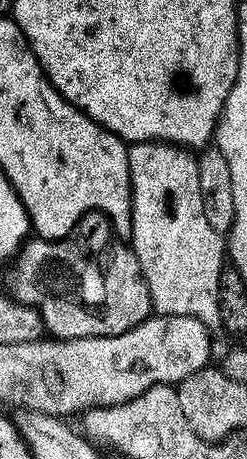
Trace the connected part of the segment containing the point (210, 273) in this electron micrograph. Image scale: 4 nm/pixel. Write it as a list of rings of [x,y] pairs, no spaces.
[[[147,140],[128,144],[128,165],[132,187],[132,235],[130,251],[138,258],[138,266],[146,278],[150,290],[153,313],[166,315],[189,315],[200,319],[207,326],[220,322],[220,299],[218,282],[220,269],[225,267],[224,244],[221,233],[206,222],[202,206],[202,194],[198,194],[198,170],[196,156],[175,144]]]

